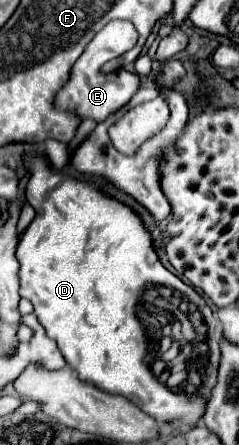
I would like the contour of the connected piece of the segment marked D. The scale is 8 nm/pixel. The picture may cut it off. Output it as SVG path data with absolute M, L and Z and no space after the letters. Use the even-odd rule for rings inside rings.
M26 152L24 168L30 174L24 196L36 210L36 218L22 234L16 250L20 262L20 296L32 302L38 322L58 344L68 366L76 370L80 380L92 382L108 394L120 394L136 402L158 422L178 420L196 424L202 418L204 400L208 400L208 392L216 384L216 366L210 364L220 360L216 340L218 320L206 300L162 266L154 252L150 232L130 206L114 200L90 180L76 180L56 172L48 156L40 152ZM146 284L164 284L182 292L204 316L210 356L194 402L192 396L174 394L162 386L146 364L148 337L136 316L136 306Z

